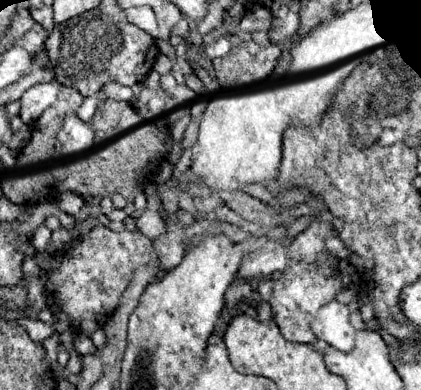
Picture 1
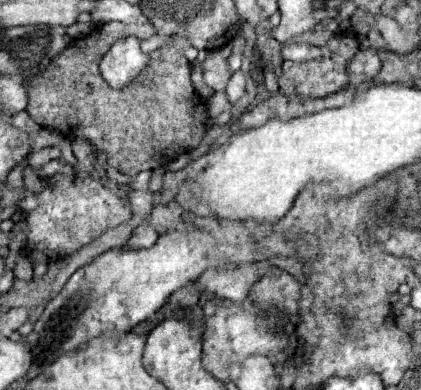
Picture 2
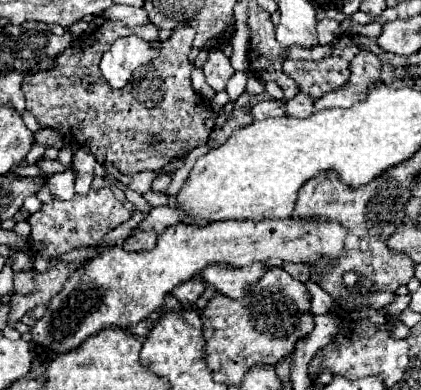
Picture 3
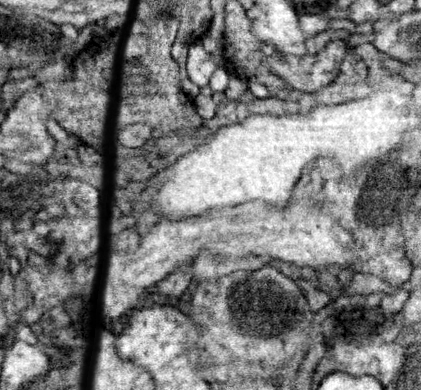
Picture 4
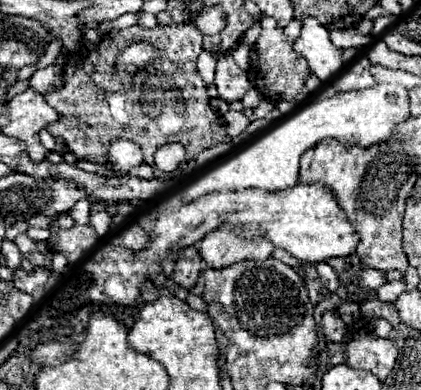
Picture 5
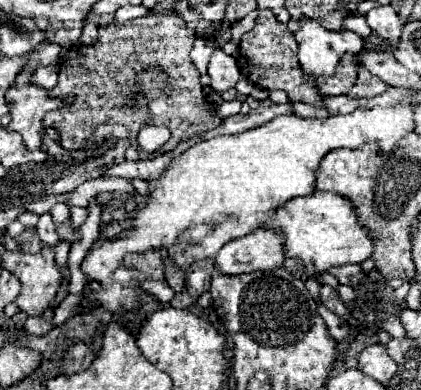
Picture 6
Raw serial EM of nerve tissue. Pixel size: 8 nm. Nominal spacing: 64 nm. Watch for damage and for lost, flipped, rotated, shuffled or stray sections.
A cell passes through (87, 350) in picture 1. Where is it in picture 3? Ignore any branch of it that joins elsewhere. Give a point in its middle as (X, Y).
(22, 261)

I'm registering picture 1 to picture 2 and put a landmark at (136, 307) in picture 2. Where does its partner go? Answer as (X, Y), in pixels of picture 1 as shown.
(200, 322)

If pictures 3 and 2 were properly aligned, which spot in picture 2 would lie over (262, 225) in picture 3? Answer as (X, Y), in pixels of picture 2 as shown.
(262, 225)

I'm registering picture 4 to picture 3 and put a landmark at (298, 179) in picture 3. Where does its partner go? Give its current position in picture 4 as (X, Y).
(289, 177)

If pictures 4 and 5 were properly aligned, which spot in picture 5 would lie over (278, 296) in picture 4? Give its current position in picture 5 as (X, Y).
(281, 289)

